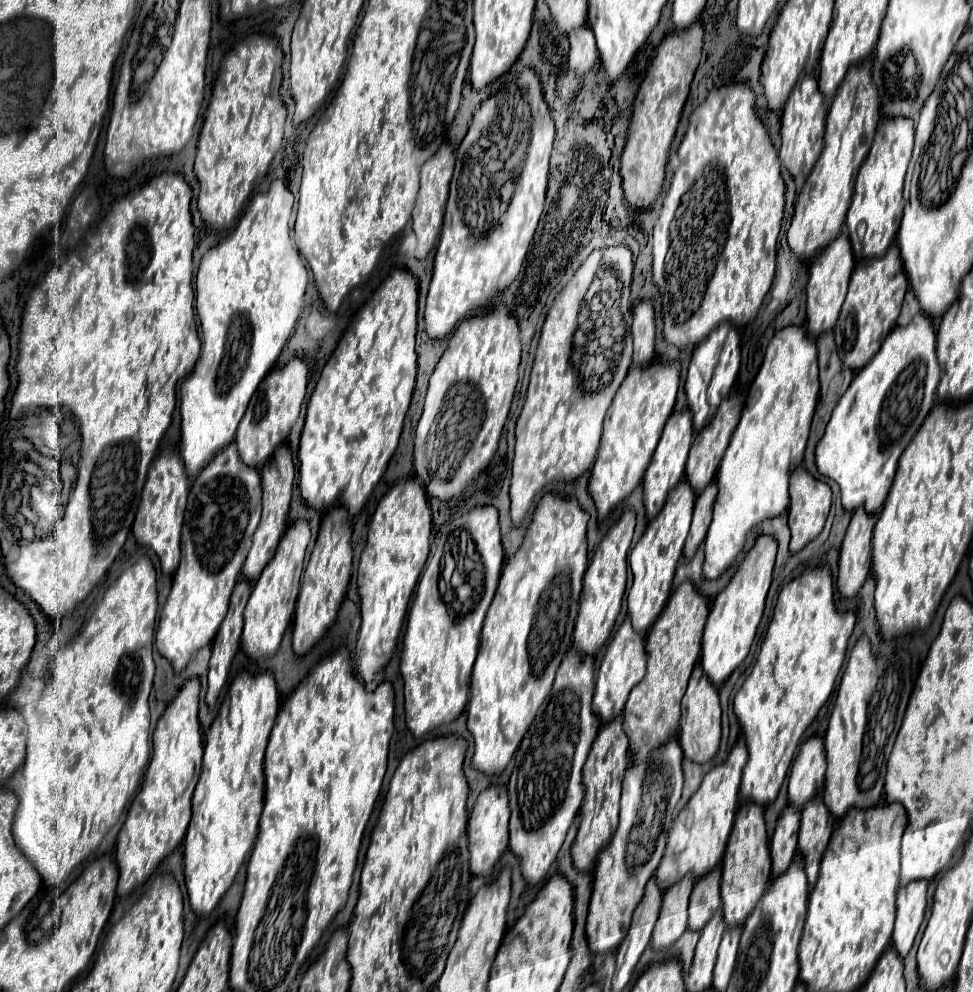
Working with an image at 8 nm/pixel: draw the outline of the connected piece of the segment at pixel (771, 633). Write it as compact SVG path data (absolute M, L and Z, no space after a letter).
M828 566L808 568L798 578L788 582L782 592L778 594L778 602L774 606L774 616L768 626L766 638L762 642L762 650L758 660L752 668L752 674L746 678L742 688L734 698L734 714L742 726L742 734L748 748L748 764L742 772L740 792L742 796L754 800L760 806L774 802L778 790L786 778L794 752L800 744L804 730L816 718L818 710L830 698L834 682L840 674L846 644L854 628L854 612L838 612L834 606L834 588L832 588L832 574Z

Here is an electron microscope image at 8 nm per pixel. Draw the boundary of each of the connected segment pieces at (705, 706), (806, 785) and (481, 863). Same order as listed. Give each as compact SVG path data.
M700 664L694 666L686 694L682 698L682 718L680 718L680 746L684 752L684 758L696 762L696 764L704 764L708 762L716 752L718 752L718 744L720 744L720 702L718 702L718 690L708 682L708 678L704 676Z
M820 736L808 738L792 764L788 776L788 798L790 804L798 810L816 794L816 788L822 784L826 770L826 750L824 740Z
M490 786L484 792L480 792L468 820L468 850L470 850L472 874L482 874L482 876L492 874L494 864L508 846L508 818L510 818L510 808L508 808L506 786Z

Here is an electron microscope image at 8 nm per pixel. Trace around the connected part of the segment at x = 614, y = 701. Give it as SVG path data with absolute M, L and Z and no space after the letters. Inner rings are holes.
M630 618L622 622L610 644L606 646L598 678L596 678L596 688L594 688L594 702L592 710L602 722L610 722L614 716L618 716L626 704L626 698L630 690L644 678L646 672L646 650L644 650L644 634L636 632L630 624Z

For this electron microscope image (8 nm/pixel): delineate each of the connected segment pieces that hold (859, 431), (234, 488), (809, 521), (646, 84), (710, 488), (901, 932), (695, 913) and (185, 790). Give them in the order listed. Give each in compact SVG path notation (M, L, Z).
M920 312L908 326L896 326L884 338L874 360L856 374L816 446L818 472L840 486L842 506L848 512L862 506L874 514L882 508L898 458L928 416L938 382L936 332L930 318Z
M234 442L210 460L190 488L182 526L182 560L174 574L172 590L162 608L156 632L156 648L172 662L176 672L188 664L196 650L214 640L226 616L228 598L260 522L260 502L260 472L240 460Z
M802 466L790 474L790 508L788 528L792 532L790 552L802 550L824 528L830 512L832 490L824 482L812 478Z
M694 22L694 26L682 30L682 32L670 32L664 36L664 40L658 46L658 54L652 60L644 82L640 84L640 90L634 100L634 114L628 128L628 140L622 154L622 188L624 198L628 204L636 210L648 208L664 182L664 168L668 162L668 152L672 138L678 128L680 112L686 102L692 76L698 68L700 52L702 52L702 36L704 30L700 22Z
M710 482L696 498L694 504L694 518L692 518L692 526L690 526L690 534L686 538L686 546L684 546L684 556L686 560L694 556L698 544L704 540L708 526L712 522L712 506L716 500L716 482Z
M910 882L906 886L898 888L896 894L896 924L892 942L898 954L904 958L918 934L918 928L924 920L924 908L926 908L926 888L928 882Z
M716 866L712 872L696 880L688 908L690 930L700 930L714 914L714 910L720 906L720 874L722 870L720 866Z
M190 678L168 704L152 734L152 758L144 780L127 810L126 818L116 844L116 864L120 870L118 896L142 884L152 870L182 842L190 816L192 792L202 766L202 734L198 724L198 696L200 680Z

